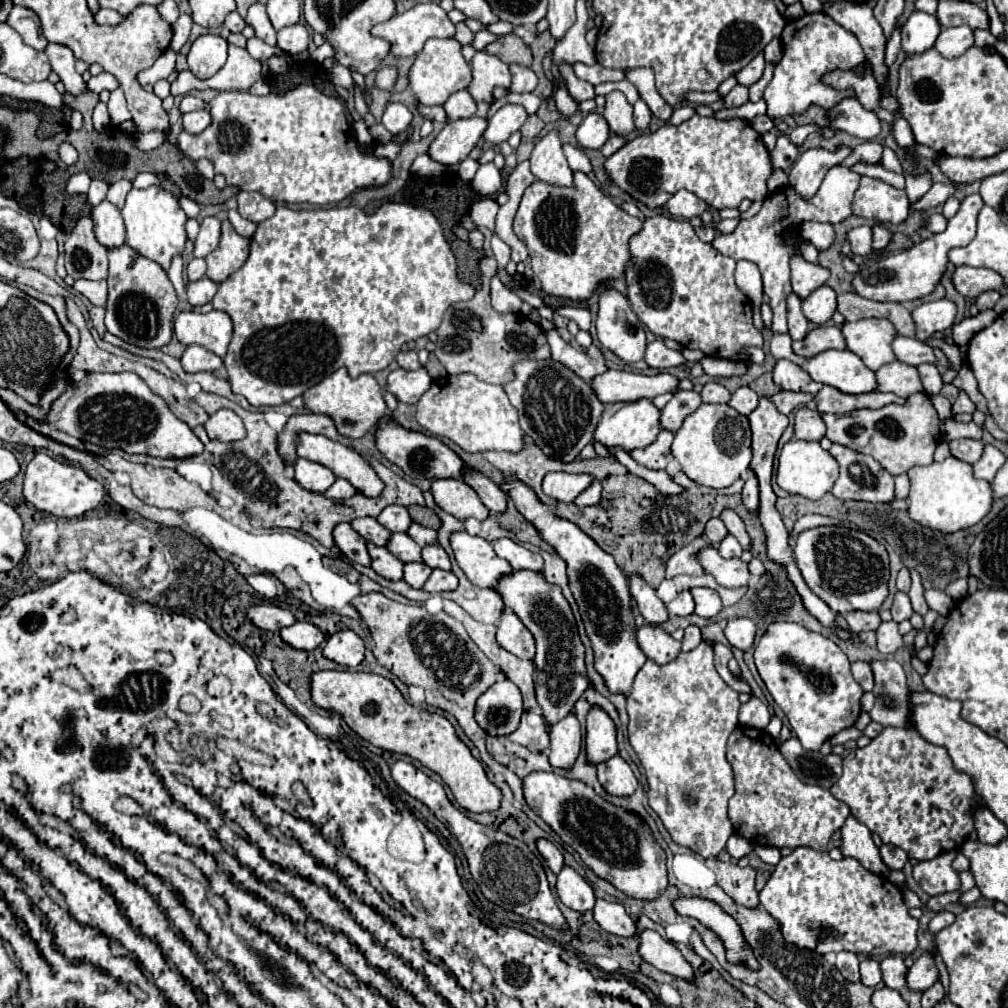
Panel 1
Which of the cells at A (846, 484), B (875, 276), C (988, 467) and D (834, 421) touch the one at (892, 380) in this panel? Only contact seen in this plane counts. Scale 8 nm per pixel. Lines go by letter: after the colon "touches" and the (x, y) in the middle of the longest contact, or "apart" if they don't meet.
A: apart
B: apart
C: apart
D: touches (914, 392)

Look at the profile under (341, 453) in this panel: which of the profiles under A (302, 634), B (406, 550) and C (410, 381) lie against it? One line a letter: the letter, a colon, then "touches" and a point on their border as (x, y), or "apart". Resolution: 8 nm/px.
A: apart
B: apart
C: apart

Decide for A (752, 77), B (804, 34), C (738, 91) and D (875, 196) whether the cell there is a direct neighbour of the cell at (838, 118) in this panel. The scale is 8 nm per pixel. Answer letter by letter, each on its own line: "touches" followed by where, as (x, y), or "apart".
A: apart
B: touches (838, 101)
C: apart
D: apart

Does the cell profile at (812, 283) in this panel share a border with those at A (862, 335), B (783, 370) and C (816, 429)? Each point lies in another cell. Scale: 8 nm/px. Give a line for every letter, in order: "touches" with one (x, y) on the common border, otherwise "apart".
A: apart
B: apart
C: apart

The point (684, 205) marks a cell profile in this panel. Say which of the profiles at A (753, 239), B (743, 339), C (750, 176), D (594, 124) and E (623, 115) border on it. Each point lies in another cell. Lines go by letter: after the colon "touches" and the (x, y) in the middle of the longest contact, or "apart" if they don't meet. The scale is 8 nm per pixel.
A: apart
B: touches (679, 218)
C: touches (690, 192)
D: apart
E: apart

